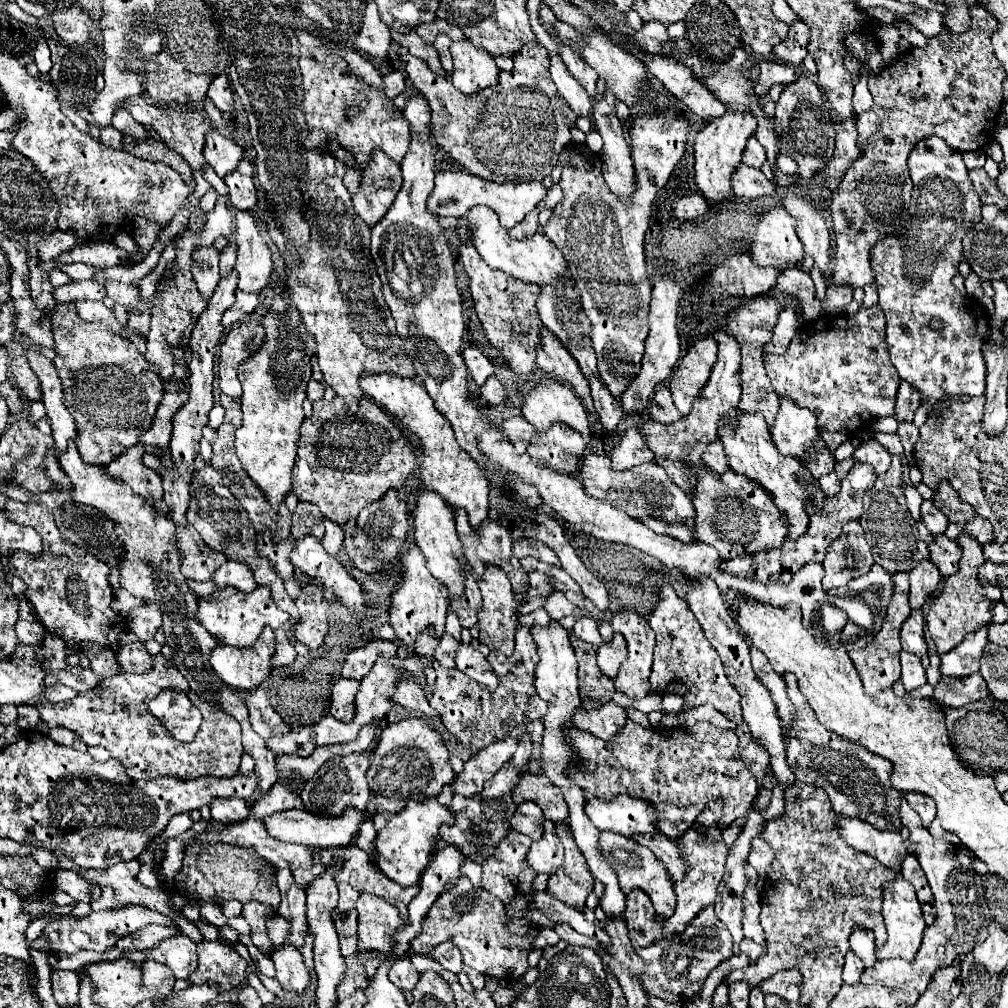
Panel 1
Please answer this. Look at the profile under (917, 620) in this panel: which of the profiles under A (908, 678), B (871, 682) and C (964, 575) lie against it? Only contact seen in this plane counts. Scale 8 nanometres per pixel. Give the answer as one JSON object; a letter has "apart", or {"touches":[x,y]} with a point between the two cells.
{"A":{"touches":[911,652]},"B":{"touches":[900,629]},"C":{"touches":[924,622]}}

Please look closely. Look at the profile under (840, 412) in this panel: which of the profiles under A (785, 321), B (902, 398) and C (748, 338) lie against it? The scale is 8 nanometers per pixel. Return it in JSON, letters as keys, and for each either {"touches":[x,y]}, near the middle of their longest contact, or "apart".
{"A":{"touches":[787,346]},"B":{"touches":[895,397]},"C":{"touches":[768,376]}}

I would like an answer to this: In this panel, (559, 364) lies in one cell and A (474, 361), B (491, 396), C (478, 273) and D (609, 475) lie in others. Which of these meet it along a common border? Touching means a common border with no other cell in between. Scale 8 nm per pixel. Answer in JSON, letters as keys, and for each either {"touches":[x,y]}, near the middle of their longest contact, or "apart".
{"A":"apart","B":"apart","C":{"touches":[535,349]},"D":"apart"}

